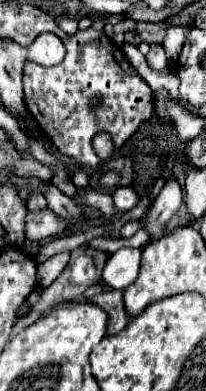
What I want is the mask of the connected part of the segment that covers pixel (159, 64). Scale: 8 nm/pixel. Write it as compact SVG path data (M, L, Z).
M150 44L150 52L146 54L146 62L152 70L166 70L168 68L168 58L164 54L162 44Z

